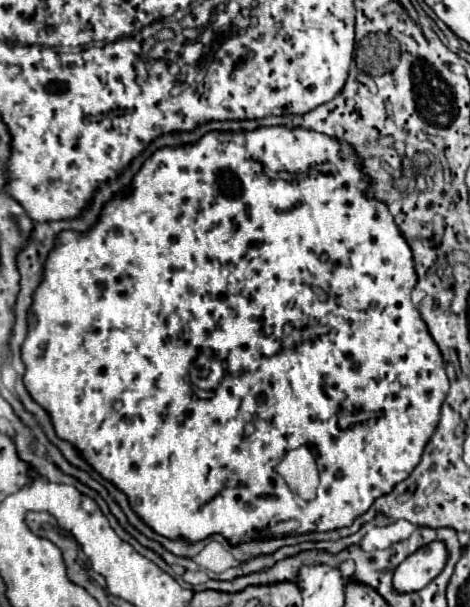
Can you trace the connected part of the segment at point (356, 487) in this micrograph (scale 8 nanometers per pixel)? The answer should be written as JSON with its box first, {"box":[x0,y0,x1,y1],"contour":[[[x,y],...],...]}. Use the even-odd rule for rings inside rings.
{"box":[22,127,448,545],"contour":[[[260,127],[244,133],[242,139],[242,143],[236,143],[228,133],[212,131],[194,145],[158,149],[134,177],[132,193],[128,197],[114,197],[104,207],[96,227],[88,233],[60,233],[56,247],[50,251],[44,265],[44,281],[34,293],[30,309],[32,323],[28,325],[28,335],[22,345],[22,359],[26,365],[24,385],[32,399],[50,413],[58,437],[80,449],[82,457],[104,479],[124,491],[130,507],[146,525],[168,539],[186,537],[190,543],[202,541],[214,533],[222,533],[232,545],[242,537],[282,537],[286,531],[276,533],[274,527],[286,521],[296,521],[300,525],[296,531],[288,531],[290,535],[348,527],[360,513],[368,511],[378,497],[390,493],[396,483],[406,479],[420,463],[420,455],[436,431],[440,407],[448,393],[448,377],[440,349],[428,335],[428,327],[410,299],[416,285],[412,251],[400,235],[388,207],[366,197],[362,181],[368,183],[368,177],[362,173],[362,163],[352,147],[302,127]],[[318,199],[326,199],[326,205],[318,205]],[[300,215],[316,215],[316,223],[300,223]],[[286,327],[292,327],[298,333],[306,333],[310,327],[318,331],[310,333],[310,339],[300,339],[296,345],[290,345]],[[340,409],[382,411],[382,415],[340,429]],[[302,445],[312,447],[312,455],[320,467],[320,485],[314,501],[296,497],[286,485],[280,487],[282,477],[274,473],[274,467],[286,451]]]}

